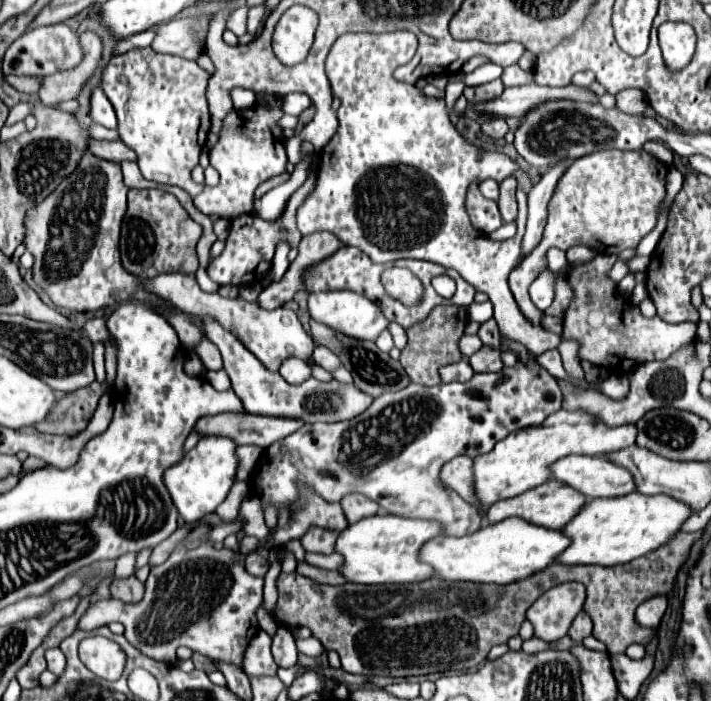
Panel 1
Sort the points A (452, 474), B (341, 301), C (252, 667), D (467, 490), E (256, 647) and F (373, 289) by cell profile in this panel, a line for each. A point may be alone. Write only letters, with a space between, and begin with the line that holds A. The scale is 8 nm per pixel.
A D
B
C E
F

